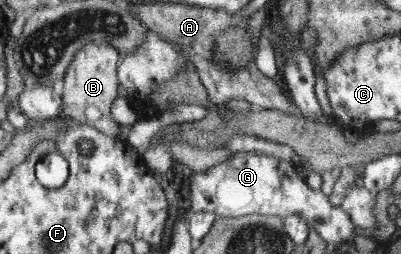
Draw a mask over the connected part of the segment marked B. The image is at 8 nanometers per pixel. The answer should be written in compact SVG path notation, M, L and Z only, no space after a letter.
M92 42L84 44L83 50L78 50L72 64L66 68L64 74L63 93L61 94L62 115L76 122L86 123L88 126L97 127L104 134L120 138L120 128L112 120L110 108L116 100L120 79L116 66L118 64L118 50L108 42Z

